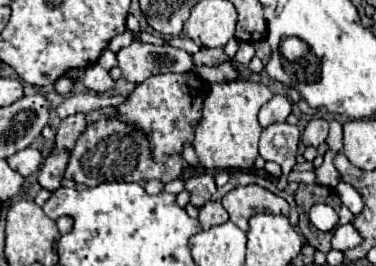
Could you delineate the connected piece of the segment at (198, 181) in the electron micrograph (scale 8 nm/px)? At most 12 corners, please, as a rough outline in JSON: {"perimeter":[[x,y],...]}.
{"perimeter":[[192,176],[184,188],[190,204],[202,208],[216,190],[214,176]]}

